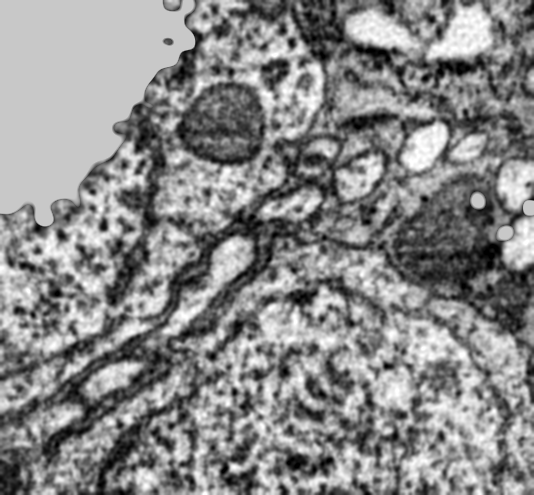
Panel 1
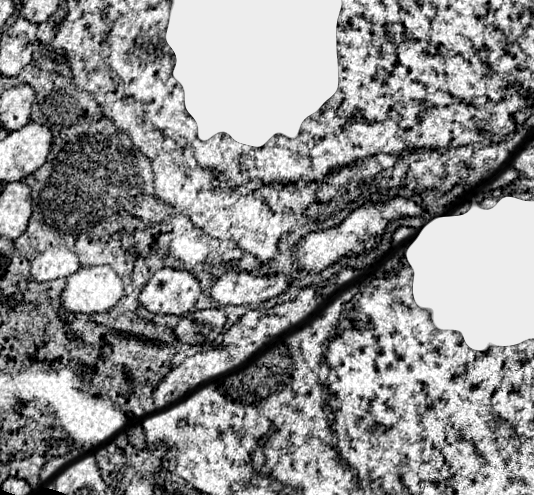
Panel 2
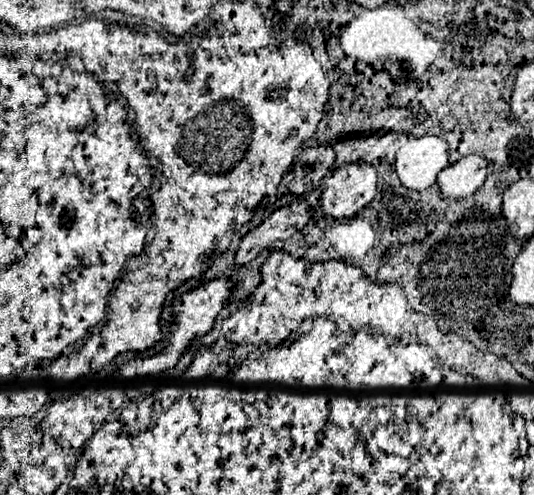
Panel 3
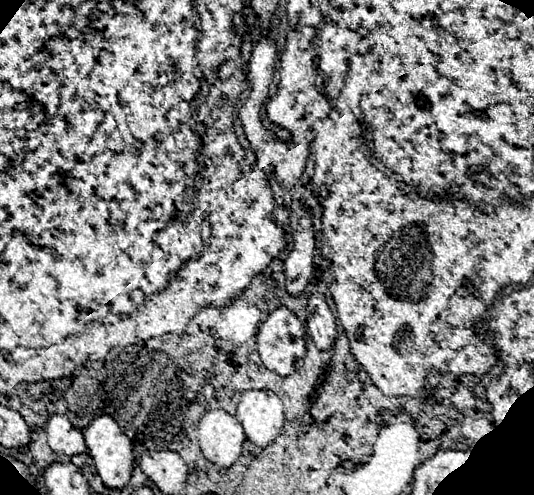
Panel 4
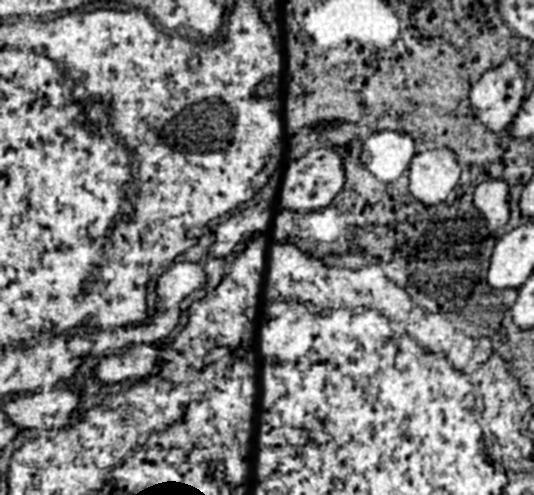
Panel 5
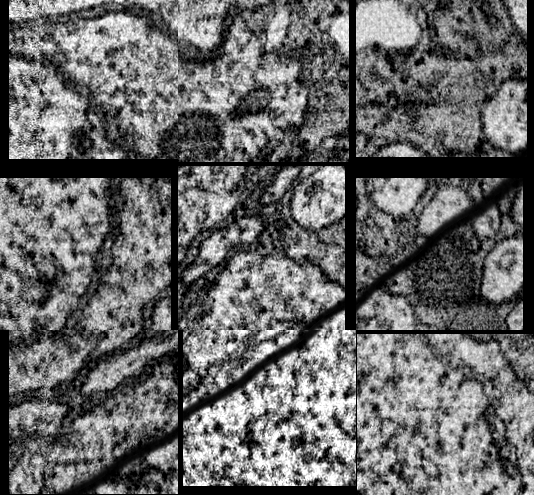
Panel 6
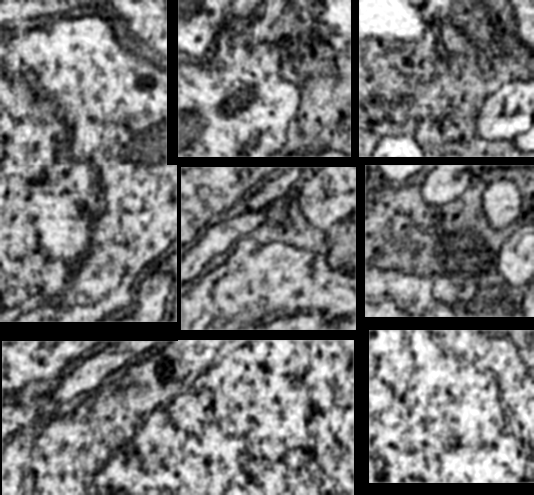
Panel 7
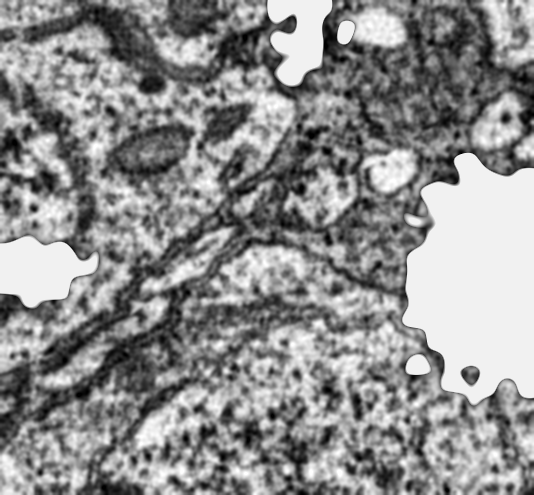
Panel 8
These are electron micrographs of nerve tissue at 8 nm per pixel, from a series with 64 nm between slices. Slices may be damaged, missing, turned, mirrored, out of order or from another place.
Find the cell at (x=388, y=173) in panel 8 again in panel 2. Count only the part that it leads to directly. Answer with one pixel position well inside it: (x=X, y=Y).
(x=98, y=288)

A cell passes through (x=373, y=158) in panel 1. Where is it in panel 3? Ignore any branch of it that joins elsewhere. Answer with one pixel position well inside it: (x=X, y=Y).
(x=351, y=187)

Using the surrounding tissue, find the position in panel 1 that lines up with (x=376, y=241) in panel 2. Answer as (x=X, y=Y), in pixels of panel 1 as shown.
(x=174, y=290)

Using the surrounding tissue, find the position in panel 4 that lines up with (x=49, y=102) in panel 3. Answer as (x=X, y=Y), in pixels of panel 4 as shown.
(x=527, y=157)

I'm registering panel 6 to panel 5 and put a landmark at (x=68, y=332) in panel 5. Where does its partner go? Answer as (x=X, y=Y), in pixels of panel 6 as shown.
(x=68, y=337)

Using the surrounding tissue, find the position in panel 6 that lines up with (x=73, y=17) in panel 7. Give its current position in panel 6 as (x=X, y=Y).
(x=94, y=16)

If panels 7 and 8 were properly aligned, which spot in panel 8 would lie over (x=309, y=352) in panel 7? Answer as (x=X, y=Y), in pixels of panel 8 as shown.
(x=325, y=341)

